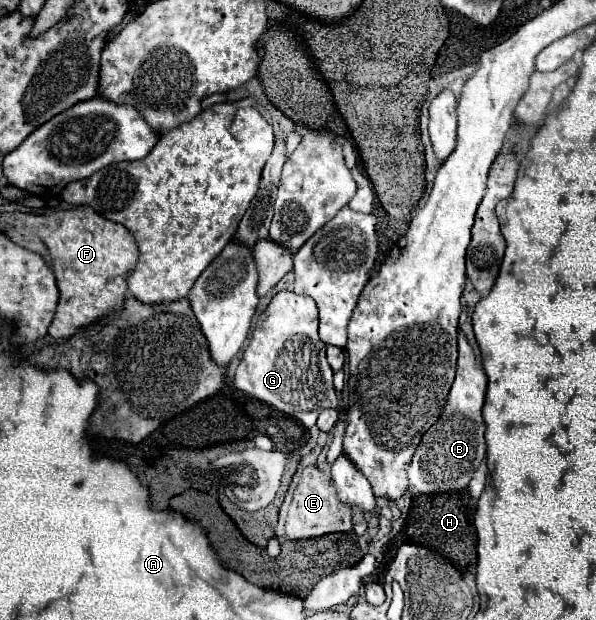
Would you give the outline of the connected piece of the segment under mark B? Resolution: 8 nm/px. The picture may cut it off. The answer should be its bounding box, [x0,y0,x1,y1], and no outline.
[407,334,487,494]

